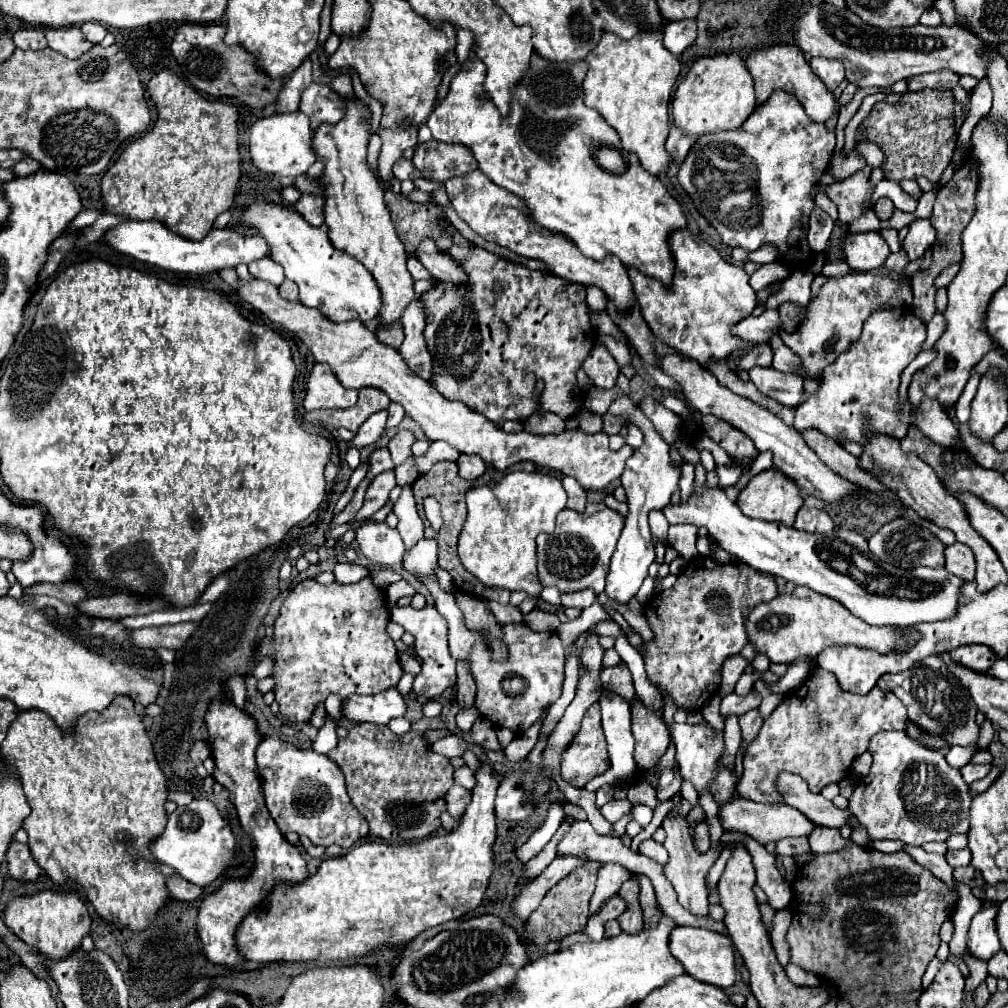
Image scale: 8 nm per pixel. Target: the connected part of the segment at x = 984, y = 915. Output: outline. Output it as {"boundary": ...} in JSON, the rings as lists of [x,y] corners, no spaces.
{"boundary":[[[996,906],[990,908],[982,908],[974,918],[972,918],[972,926],[968,930],[968,938],[966,938],[966,950],[980,960],[990,960],[992,954],[996,954],[1000,950],[1000,940],[996,934]]]}

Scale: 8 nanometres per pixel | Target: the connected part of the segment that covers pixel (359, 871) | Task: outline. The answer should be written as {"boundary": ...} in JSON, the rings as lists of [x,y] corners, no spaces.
{"boundary":[[[480,762],[480,770],[476,772],[476,780],[478,786],[472,790],[472,802],[466,808],[466,814],[462,816],[462,820],[458,822],[458,826],[454,828],[454,832],[446,834],[446,836],[430,836],[424,838],[422,842],[416,844],[400,844],[400,846],[390,846],[390,844],[380,844],[380,842],[364,842],[356,848],[352,848],[350,852],[336,856],[336,858],[328,858],[322,862],[322,866],[318,868],[318,872],[314,876],[310,876],[308,880],[296,884],[296,886],[288,886],[288,884],[278,884],[270,896],[266,898],[266,906],[256,908],[254,912],[248,914],[248,918],[244,918],[244,922],[240,924],[240,930],[236,932],[238,938],[238,950],[252,962],[260,962],[260,964],[270,964],[270,962],[312,962],[312,960],[350,960],[350,958],[358,958],[364,954],[370,954],[382,946],[400,946],[406,944],[410,940],[414,940],[420,932],[444,924],[452,918],[460,918],[466,912],[478,908],[484,900],[484,892],[488,888],[488,880],[494,872],[494,840],[496,840],[496,816],[494,816],[494,798],[496,798],[496,788],[498,788],[498,780],[494,780],[494,766],[490,762]]]}

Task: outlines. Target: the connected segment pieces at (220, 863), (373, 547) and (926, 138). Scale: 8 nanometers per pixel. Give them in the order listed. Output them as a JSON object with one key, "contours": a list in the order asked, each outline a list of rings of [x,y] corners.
{"contours":[[[[196,798],[188,806],[178,806],[166,824],[166,830],[150,844],[158,862],[178,870],[182,878],[196,886],[208,886],[220,878],[236,860],[236,840],[228,822],[208,798]]],[[[366,522],[362,524],[358,530],[356,530],[356,542],[358,542],[358,548],[360,552],[376,562],[376,564],[386,564],[386,566],[392,566],[392,564],[398,564],[402,562],[402,556],[404,556],[404,542],[398,534],[396,528],[390,528],[386,522]]],[[[938,90],[908,92],[894,106],[886,102],[874,104],[870,116],[860,126],[864,128],[864,138],[878,144],[884,152],[882,170],[886,180],[916,180],[918,176],[924,176],[930,182],[940,180],[956,148],[952,110],[954,94]]]]}

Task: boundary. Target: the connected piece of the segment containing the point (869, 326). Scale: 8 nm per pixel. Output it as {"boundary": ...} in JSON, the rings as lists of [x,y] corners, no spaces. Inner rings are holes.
{"boundary":[[[882,308],[868,316],[864,322],[860,338],[850,344],[832,364],[828,364],[820,374],[818,394],[808,398],[798,410],[794,418],[794,428],[816,428],[830,438],[852,440],[856,444],[866,442],[864,426],[870,430],[880,430],[894,438],[904,438],[910,426],[922,430],[932,442],[950,448],[958,442],[958,430],[946,418],[948,414],[934,398],[924,398],[918,406],[912,406],[908,398],[898,404],[898,386],[904,368],[922,352],[922,344],[926,340],[926,322],[916,318],[910,308]],[[862,418],[870,418],[870,422],[862,422]]]}

